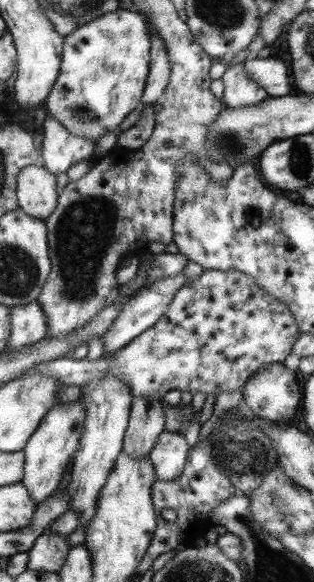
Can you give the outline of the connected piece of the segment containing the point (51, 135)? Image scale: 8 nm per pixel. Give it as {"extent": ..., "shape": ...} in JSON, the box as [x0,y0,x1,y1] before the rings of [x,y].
{"extent":[39,119,94,173],"shape":[[[46,119],[43,122],[43,138],[39,149],[39,164],[48,173],[66,173],[67,169],[82,161],[91,159],[94,151],[94,140],[72,135],[56,120]]]}

